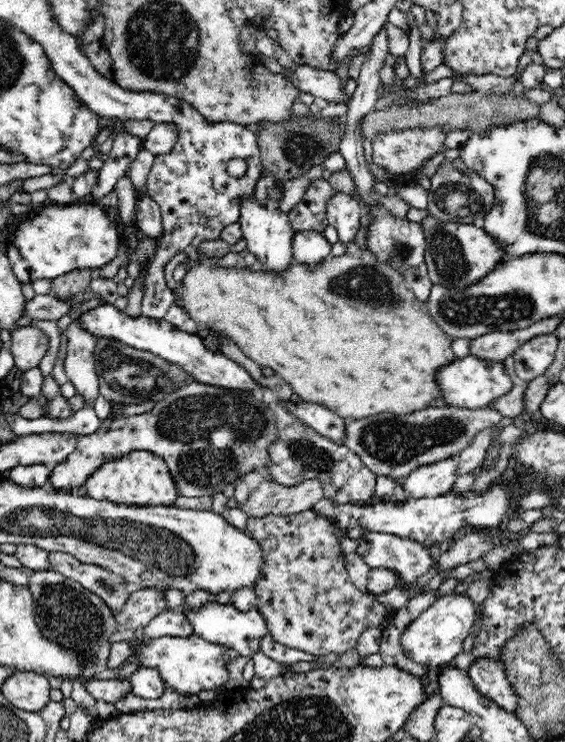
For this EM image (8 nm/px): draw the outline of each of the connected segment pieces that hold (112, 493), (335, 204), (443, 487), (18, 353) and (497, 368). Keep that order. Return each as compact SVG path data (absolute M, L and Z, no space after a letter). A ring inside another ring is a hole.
M135 451L109 460L96 468L83 484L92 499L138 507L173 506L178 497L178 487L162 457L147 451Z
M336 191L327 200L326 212L328 224L334 226L338 232L338 240L346 246L352 246L364 214L363 205L352 195Z
M457 457L415 468L402 479L408 499L426 499L446 494L457 477Z
M18 326L11 336L11 354L15 366L21 371L39 367L48 350L48 336L38 327Z
M472 354L452 360L437 375L437 384L441 388L441 399L454 408L478 409L487 407L512 391L514 376L504 368L504 361L480 359Z

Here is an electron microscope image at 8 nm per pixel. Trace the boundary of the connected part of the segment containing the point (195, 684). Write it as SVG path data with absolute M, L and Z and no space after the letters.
M190 634L186 638L181 636L155 638L140 652L140 656L133 657L133 662L139 663L140 667L156 669L167 688L178 694L190 696L202 690L224 689L228 680L228 664L238 656L238 653L230 648L207 642L196 634Z

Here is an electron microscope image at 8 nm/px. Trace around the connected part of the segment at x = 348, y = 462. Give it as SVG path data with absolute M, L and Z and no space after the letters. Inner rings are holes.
M268 388L263 389L264 404L274 413L278 429L276 444L268 448L267 454L269 463L266 469L270 480L286 486L294 486L308 479L319 480L322 482L323 496L336 505L368 505L376 500L374 487L377 474L368 469L358 455L350 448L335 444L332 440L321 436L300 419L292 417L286 411L286 404L281 399L271 397Z

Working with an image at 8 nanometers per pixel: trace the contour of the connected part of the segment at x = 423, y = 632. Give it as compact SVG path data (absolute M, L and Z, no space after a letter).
M452 593L438 597L422 614L410 622L400 637L404 655L426 669L438 671L444 664L452 663L463 652L464 640L470 636L477 616L477 604L466 593Z

